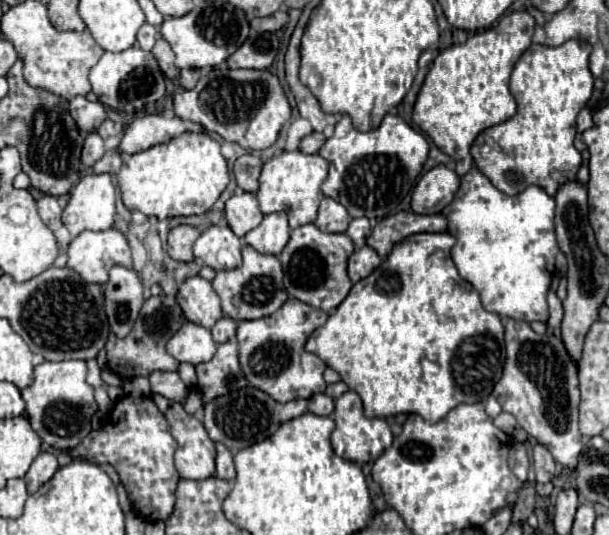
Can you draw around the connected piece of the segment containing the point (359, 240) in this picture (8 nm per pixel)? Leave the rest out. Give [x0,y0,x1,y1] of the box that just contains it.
[346,218,372,248]

